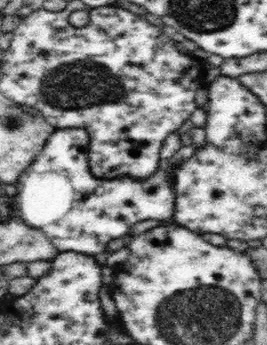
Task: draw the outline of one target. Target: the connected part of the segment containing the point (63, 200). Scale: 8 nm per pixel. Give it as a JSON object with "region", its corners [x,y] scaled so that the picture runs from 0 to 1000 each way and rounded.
{"region":[[[315,371],[217,374],[176,403],[150,449],[120,467],[97,496],[75,504],[60,539],[60,606],[67,626],[105,661],[150,667],[221,730],[292,730],[333,742],[367,739],[397,728],[397,713],[419,693],[479,681],[479,667],[521,641],[592,635],[622,641],[652,626],[659,557],[629,533],[633,470],[652,443],[685,423],[685,400],[667,383],[637,386],[610,409],[596,441],[596,484],[547,519],[494,519],[491,513],[434,513],[434,519],[367,519],[337,501],[330,478],[337,394]]]}

